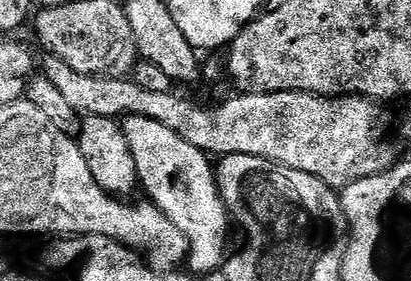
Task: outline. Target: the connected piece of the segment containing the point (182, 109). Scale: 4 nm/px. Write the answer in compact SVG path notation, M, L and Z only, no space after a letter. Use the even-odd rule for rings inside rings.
M52 56L40 59L40 73L58 90L75 108L75 112L86 118L103 116L124 120L131 116L145 116L147 120L155 120L163 124L163 128L171 128L187 144L199 148L210 156L226 154L242 154L243 156L259 156L268 162L286 166L299 172L307 172L329 187L330 191L340 192L345 186L365 177L375 176L391 169L395 165L393 150L384 142L385 126L381 123L381 110L372 98L360 96L338 96L323 98L319 94L308 94L298 90L283 92L267 92L266 94L234 93L234 98L221 102L218 106L196 106L185 98L180 98L177 92L152 93L139 87L128 77L100 78L99 76L83 76L83 72L75 72L63 60Z

